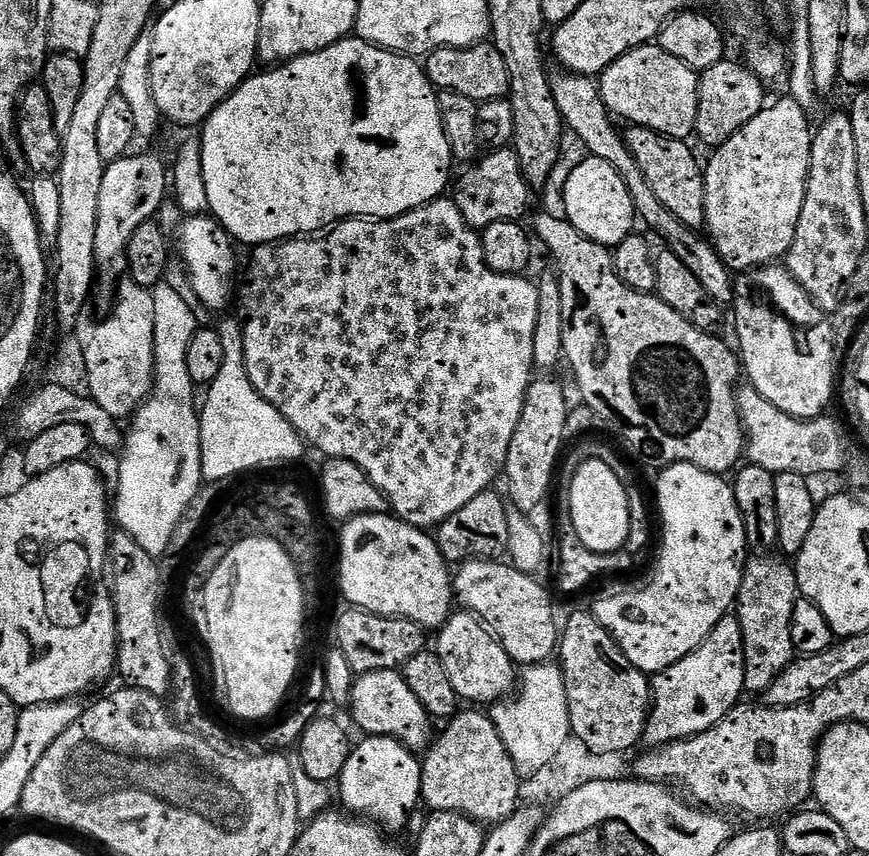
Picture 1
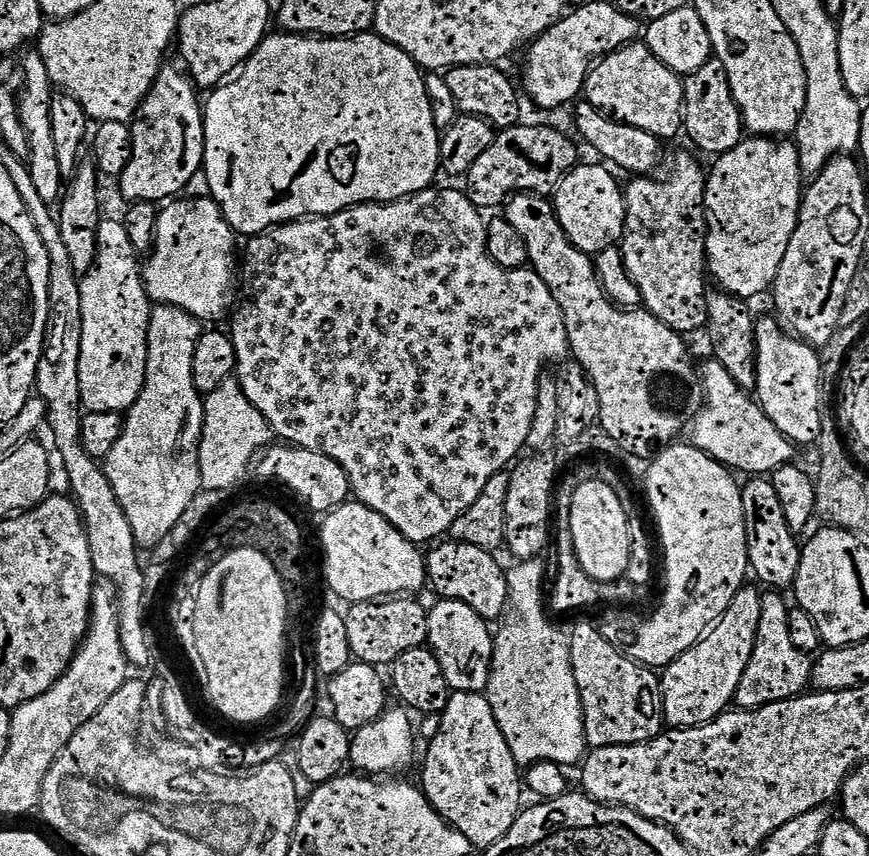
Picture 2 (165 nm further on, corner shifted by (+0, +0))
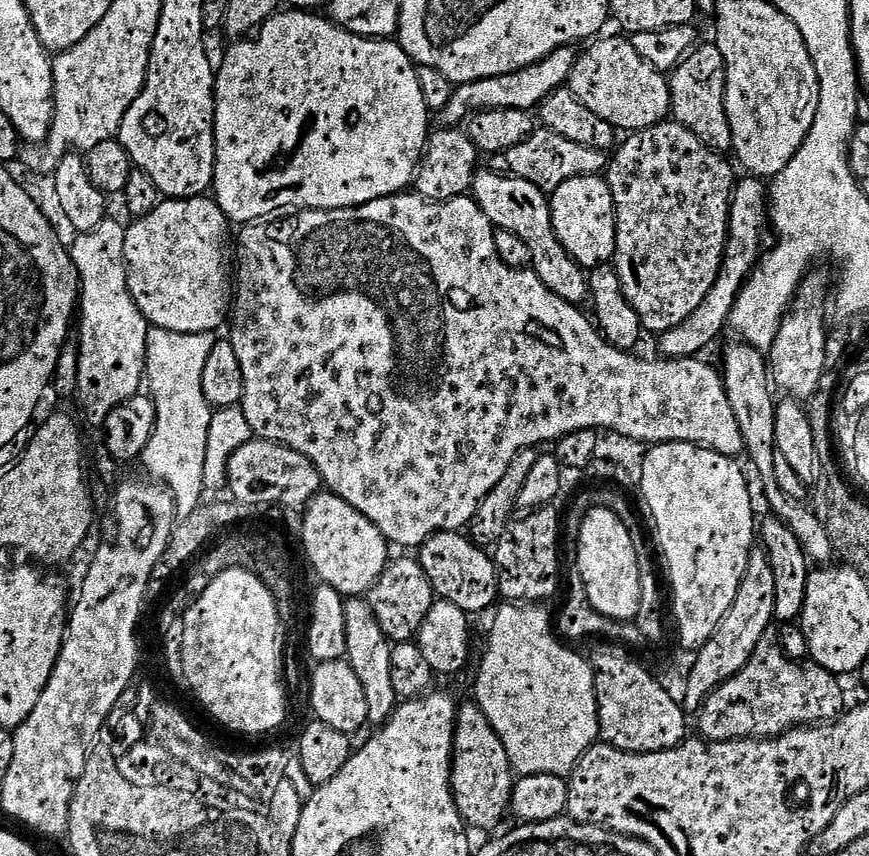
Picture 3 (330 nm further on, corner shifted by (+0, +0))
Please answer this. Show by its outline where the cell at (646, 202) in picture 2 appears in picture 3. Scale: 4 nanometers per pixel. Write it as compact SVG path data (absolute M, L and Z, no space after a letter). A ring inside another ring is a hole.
M675 122L642 128L627 138L624 145L621 143L611 153L606 169L616 207L614 267L630 306L638 310L641 329L649 328L653 334L659 334L686 322L702 306L702 298L710 294L710 286L714 286L714 278L718 276L728 239L730 209L724 204L724 163L729 157L707 148L689 128ZM708 216L712 216L713 234L720 239L709 244L704 237Z

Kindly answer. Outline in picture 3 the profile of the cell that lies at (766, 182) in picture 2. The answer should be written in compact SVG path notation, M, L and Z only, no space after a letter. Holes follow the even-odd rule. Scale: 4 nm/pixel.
M744 178L737 183L733 193L732 193L732 206L728 213L728 239L724 246L724 257L722 258L722 262L720 263L720 269L718 270L718 276L714 278L714 286L710 286L710 294L706 294L706 298L702 298L702 306L698 306L698 310L694 310L694 314L690 314L690 318L686 318L686 322L682 322L678 326L674 326L670 330L666 330L665 332L659 333L658 340L660 340L660 352L659 355L664 358L696 358L701 355L700 351L703 348L708 348L711 346L712 343L715 342L716 339L719 338L720 335L723 334L724 328L725 332L726 329L729 327L731 318L732 318L732 311L734 310L734 302L738 298L738 294L741 290L744 289L744 284L748 280L748 275L752 273L752 269L756 266L756 261L760 259L762 255L762 247L760 248L760 239L764 236L764 228L766 232L766 225L769 223L770 220L770 192L769 189L766 187L765 181L760 178Z

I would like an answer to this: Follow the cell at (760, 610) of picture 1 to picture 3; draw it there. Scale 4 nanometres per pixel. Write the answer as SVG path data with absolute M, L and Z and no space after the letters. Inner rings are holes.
M775 627L762 634L754 654L728 680L717 685L698 709L699 735L705 740L745 740L778 736L797 726L831 722L845 711L841 681L832 672L811 662L791 660L784 653Z

